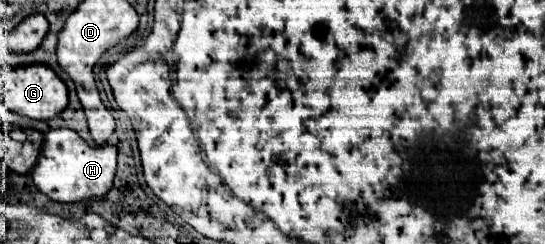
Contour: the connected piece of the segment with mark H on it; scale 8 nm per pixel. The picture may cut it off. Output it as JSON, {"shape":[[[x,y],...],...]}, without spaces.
{"shape":[[[60,127],[44,135],[42,151],[36,165],[30,171],[30,177],[34,185],[52,201],[74,203],[90,197],[104,197],[104,193],[108,193],[108,189],[112,187],[114,173],[116,173],[114,145],[90,147],[76,131],[68,127]]]}

